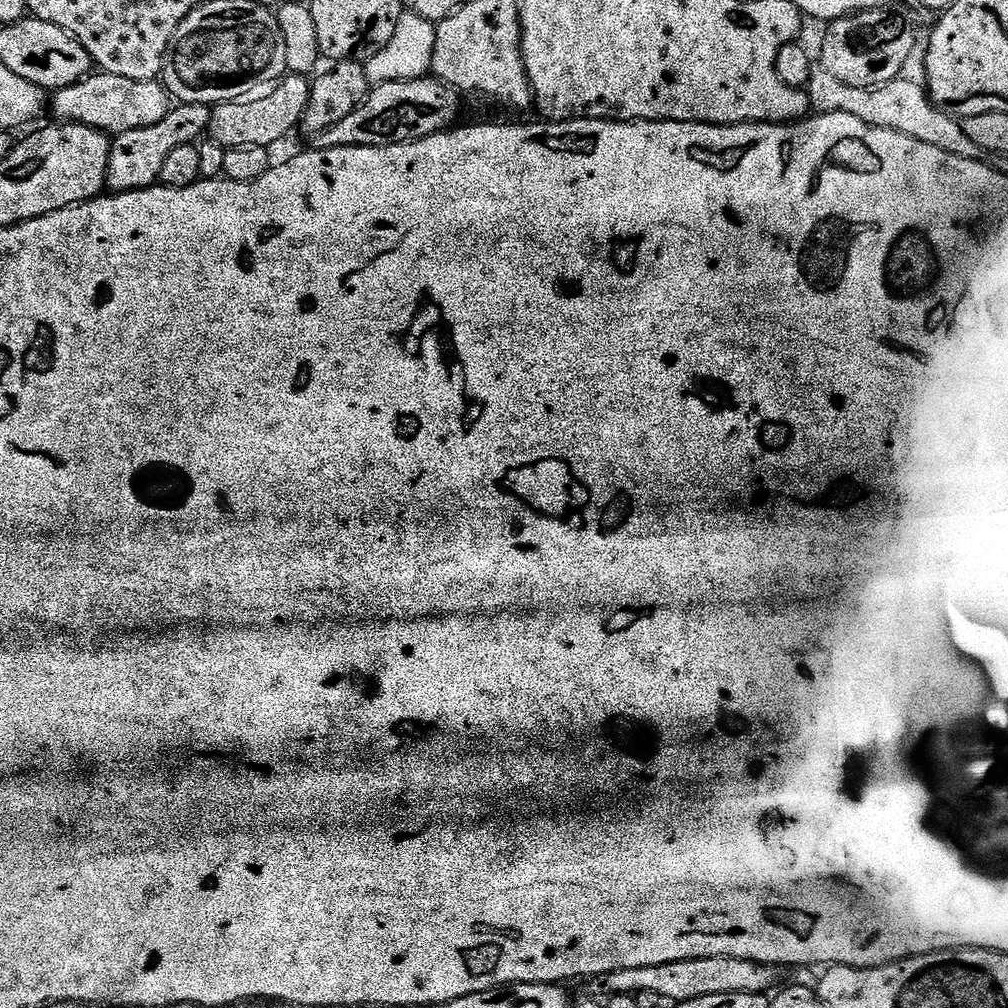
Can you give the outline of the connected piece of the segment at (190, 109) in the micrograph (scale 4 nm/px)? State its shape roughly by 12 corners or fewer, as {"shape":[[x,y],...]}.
{"shape":[[180,104],[112,140],[107,187],[153,187],[166,154],[196,144],[209,105]]}

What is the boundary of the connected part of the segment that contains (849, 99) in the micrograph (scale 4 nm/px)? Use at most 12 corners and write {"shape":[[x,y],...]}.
{"shape":[[816,70],[817,113],[854,114],[967,160],[984,148],[919,83],[870,86]]}

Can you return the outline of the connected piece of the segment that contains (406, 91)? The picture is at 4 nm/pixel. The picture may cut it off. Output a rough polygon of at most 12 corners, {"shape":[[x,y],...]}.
{"shape":[[439,78],[377,84],[318,148],[421,140],[459,121]]}

